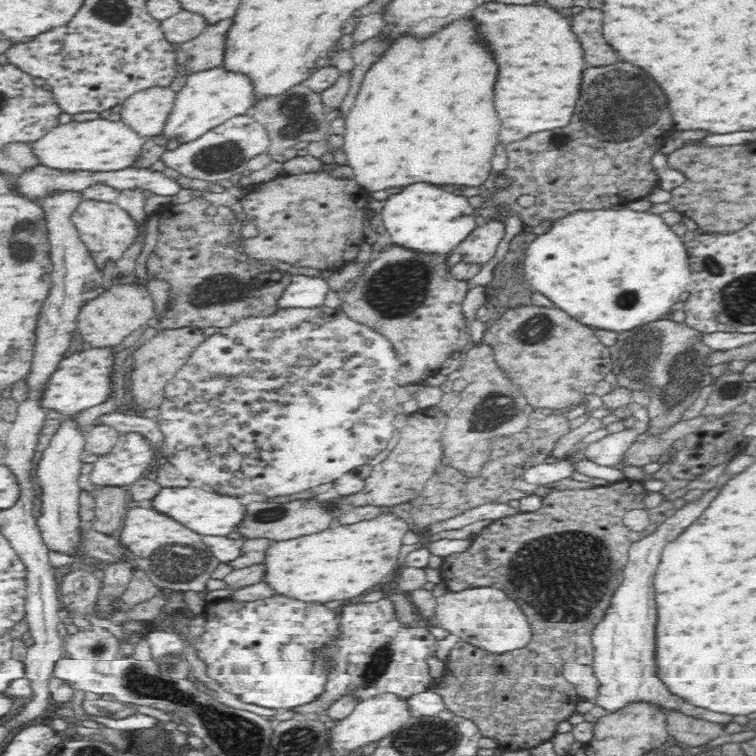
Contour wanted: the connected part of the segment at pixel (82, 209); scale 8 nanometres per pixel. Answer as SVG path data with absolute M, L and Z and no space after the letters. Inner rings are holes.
M84 199L74 211L73 221L78 229L81 242L94 256L94 260L118 260L137 235L136 222L129 211L122 209L116 202L98 202Z

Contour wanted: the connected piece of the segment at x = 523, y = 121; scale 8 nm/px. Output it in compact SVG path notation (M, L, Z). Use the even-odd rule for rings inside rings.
M488 2L484 6L478 6L478 10L472 10L474 18L482 18L482 26L486 26L486 34L490 34L494 50L498 50L498 62L502 62L502 78L498 80L498 94L494 98L494 106L500 118L498 140L505 145L536 133L568 127L574 114L574 106L580 100L582 72L586 70L584 50L578 36L572 32L570 16L564 16L552 8Z

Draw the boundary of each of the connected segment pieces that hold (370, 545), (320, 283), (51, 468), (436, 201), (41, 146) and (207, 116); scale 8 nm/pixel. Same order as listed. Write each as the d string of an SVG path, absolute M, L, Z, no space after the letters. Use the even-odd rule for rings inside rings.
M380 509L374 517L352 526L336 526L318 534L274 542L274 546L270 546L270 550L267 550L265 581L278 594L290 598L302 598L304 602L334 602L360 596L362 592L378 584L389 571L392 572L398 554L404 546L402 538L406 532L408 523L404 519L388 510Z
M292 276L288 290L280 298L280 306L282 309L322 307L329 291L328 282L321 276Z
M62 422L59 429L51 438L49 446L43 450L42 458L37 467L37 484L39 487L42 514L37 523L43 541L49 548L72 552L78 546L76 528L80 525L78 520L78 502L81 489L78 486L78 477L83 464L81 459L84 453L84 434L77 430L75 423Z
M412 182L404 188L402 186L400 192L385 197L378 211L381 212L381 218L392 242L406 246L406 250L450 253L452 250L457 250L460 242L477 227L474 221L475 210L468 203L467 198L458 192L447 192L440 185L432 182Z
M108 119L88 122L72 121L70 124L58 125L45 137L36 141L34 154L42 165L56 170L87 170L90 172L116 172L136 164L146 138L138 134L131 126L120 121Z
M220 66L190 73L186 84L177 91L165 134L180 143L190 142L231 118L248 115L250 107L256 102L256 96L254 80L242 71L230 71Z

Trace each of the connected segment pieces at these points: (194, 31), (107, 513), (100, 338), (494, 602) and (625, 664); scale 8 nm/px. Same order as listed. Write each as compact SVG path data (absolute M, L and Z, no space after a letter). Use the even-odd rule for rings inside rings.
M184 8L160 23L165 38L178 45L196 38L210 24L201 14Z
M101 486L93 499L95 519L90 527L105 535L111 535L131 503L128 492L120 486Z
M143 282L134 284L112 284L98 298L90 300L78 316L78 330L85 342L94 346L116 346L126 336L142 328L156 312L154 300Z
M473 587L460 592L447 592L436 599L433 618L436 624L450 634L456 634L460 641L470 642L489 654L504 654L520 650L532 638L532 627L522 614L518 604L496 588Z
M719 486L709 491L695 503L687 504L667 518L660 527L651 528L646 535L642 535L630 545L627 550L627 563L623 568L625 574L622 584L613 594L610 608L606 616L595 626L591 635L592 659L590 662L593 673L599 680L599 695L597 704L612 711L622 707L631 699L645 699L646 702L658 702L666 708L681 710L698 719L713 723L728 723L733 715L714 712L707 708L700 708L690 704L689 700L678 698L669 686L662 682L656 664L656 602L654 602L654 574L658 570L664 548L674 542L708 506L709 502L718 494Z

